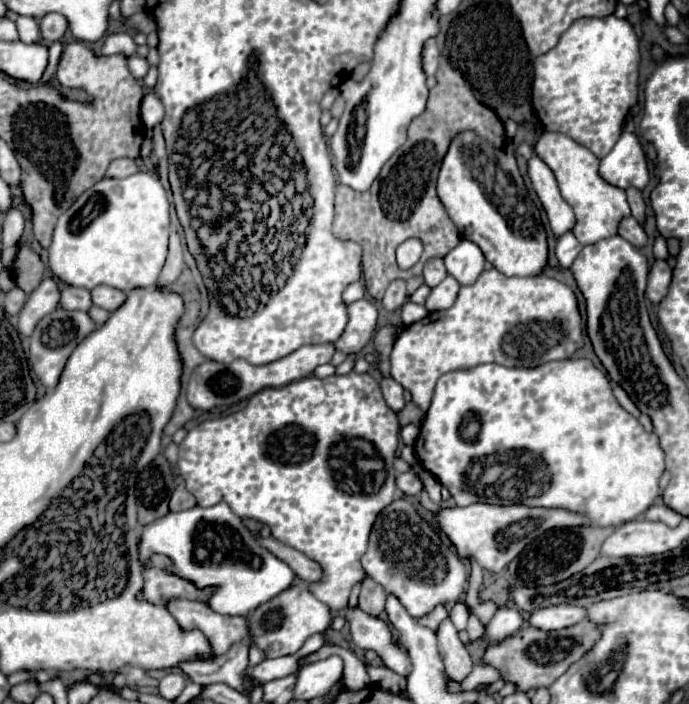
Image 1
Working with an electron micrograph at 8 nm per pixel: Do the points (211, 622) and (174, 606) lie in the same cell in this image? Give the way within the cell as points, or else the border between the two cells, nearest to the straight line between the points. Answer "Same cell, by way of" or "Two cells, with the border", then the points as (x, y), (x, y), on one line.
Same cell, by way of (192, 613)

